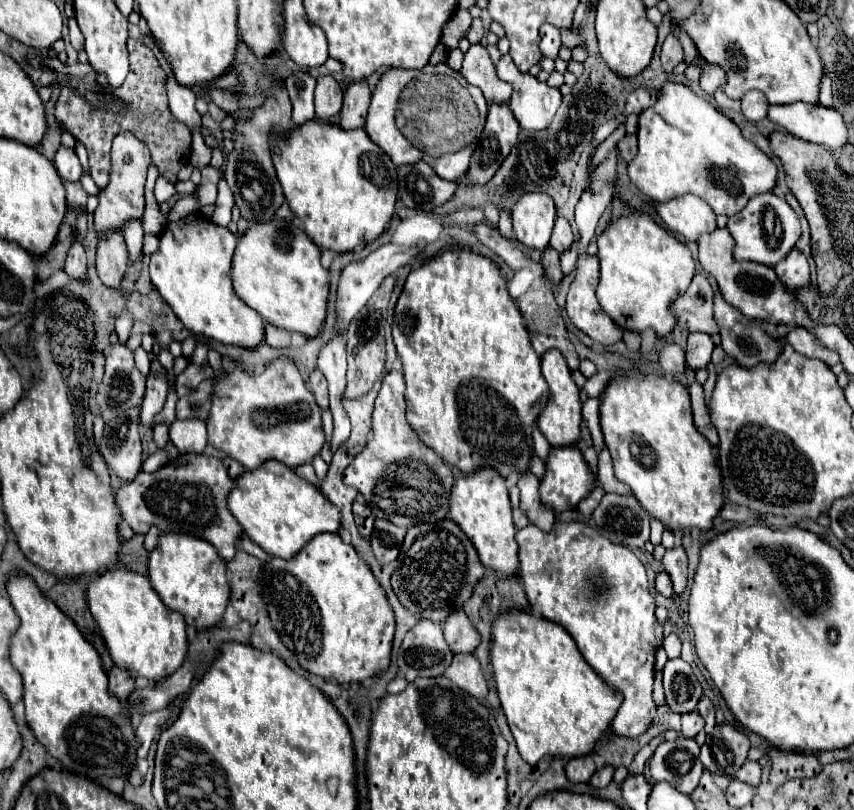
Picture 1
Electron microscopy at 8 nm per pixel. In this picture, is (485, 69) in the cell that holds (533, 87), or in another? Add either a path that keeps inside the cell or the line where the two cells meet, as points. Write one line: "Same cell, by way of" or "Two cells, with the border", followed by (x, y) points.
Two cells, with the border (496, 64), (499, 78), (513, 87), (513, 95), (510, 97), (508, 104)

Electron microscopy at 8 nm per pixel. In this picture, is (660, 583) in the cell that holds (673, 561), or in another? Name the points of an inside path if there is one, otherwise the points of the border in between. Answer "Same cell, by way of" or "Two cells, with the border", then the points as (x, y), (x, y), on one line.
Two cells, with the border (665, 571), (671, 577), (675, 597)

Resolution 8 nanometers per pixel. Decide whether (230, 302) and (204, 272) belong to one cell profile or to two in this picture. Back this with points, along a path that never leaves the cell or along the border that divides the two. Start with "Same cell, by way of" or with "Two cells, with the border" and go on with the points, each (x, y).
Same cell, by way of (211, 293)

